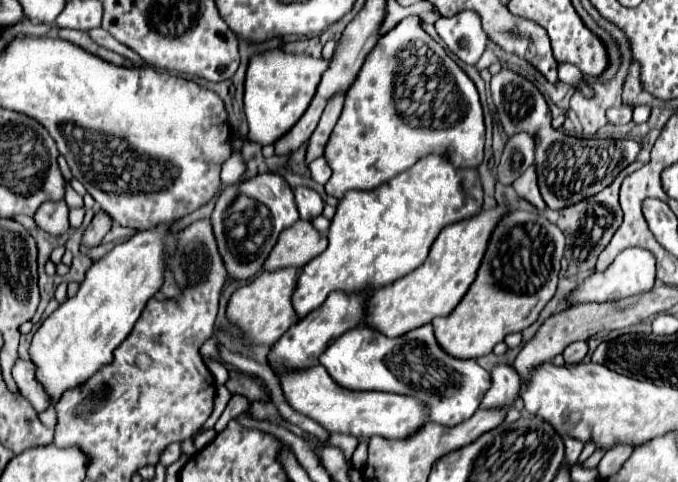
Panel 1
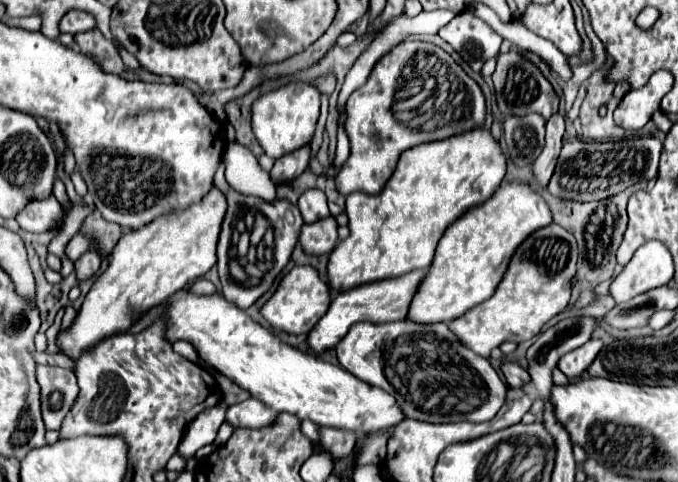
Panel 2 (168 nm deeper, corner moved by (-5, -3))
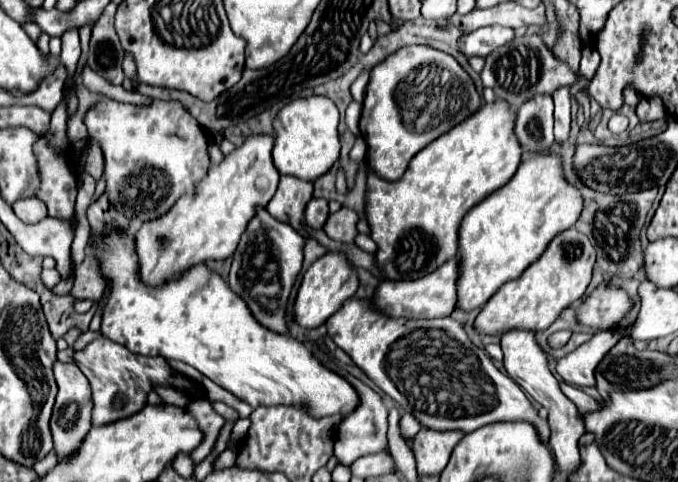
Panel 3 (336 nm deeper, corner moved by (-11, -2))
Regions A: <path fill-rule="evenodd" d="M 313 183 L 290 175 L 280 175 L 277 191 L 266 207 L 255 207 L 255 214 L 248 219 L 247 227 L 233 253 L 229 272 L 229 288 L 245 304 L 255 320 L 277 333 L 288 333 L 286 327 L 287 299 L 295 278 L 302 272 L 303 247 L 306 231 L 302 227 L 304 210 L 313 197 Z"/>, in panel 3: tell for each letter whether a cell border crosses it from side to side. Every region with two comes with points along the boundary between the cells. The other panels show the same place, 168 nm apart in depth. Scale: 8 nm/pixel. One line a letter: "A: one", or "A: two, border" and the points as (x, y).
A: two, border (266, 206), (266, 209), (272, 215), (289, 222), (305, 237)

